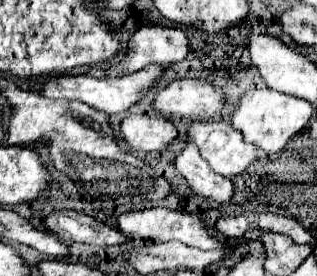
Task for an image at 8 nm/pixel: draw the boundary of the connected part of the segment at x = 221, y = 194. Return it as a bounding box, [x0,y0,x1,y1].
[175,143,233,203]

